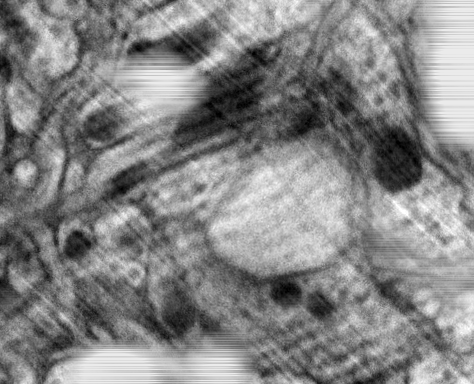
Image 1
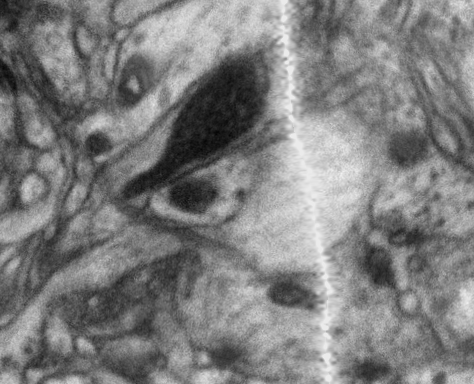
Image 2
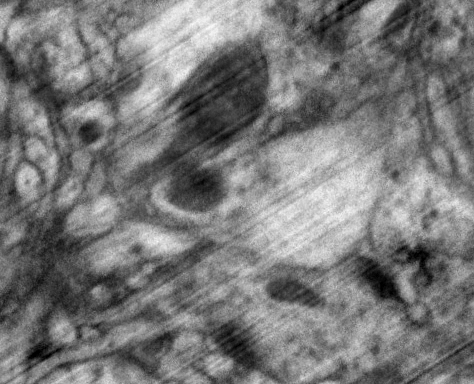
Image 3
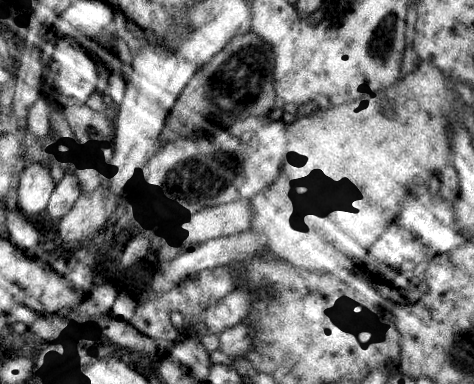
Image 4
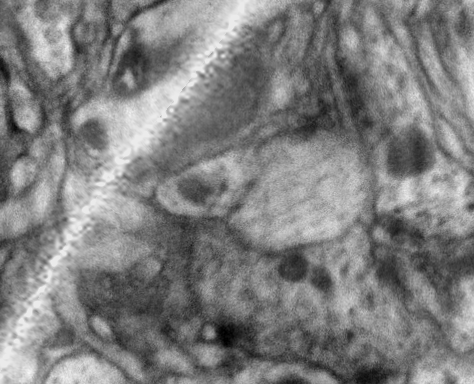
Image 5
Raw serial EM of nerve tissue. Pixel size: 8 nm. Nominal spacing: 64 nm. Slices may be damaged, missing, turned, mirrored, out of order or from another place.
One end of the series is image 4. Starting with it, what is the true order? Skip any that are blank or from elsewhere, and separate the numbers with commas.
4, 3, 2, 5, 1

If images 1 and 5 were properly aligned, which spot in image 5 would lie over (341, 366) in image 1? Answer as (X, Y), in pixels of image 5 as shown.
(342, 354)

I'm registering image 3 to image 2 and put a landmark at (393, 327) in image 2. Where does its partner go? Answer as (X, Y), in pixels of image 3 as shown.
(403, 335)

